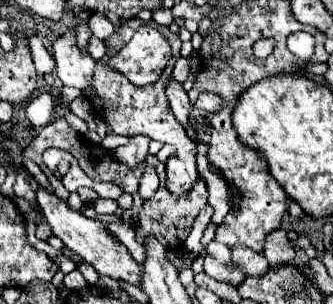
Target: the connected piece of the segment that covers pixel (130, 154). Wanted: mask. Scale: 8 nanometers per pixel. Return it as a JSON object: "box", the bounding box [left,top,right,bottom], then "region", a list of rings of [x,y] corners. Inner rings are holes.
{"box":[115,134,149,168],"region":[[[139,134],[139,136],[133,136],[129,138],[129,142],[125,146],[119,146],[115,150],[115,156],[125,162],[125,164],[131,164],[131,168],[135,168],[137,164],[141,164],[147,156],[147,150],[149,150],[149,138]]]}

